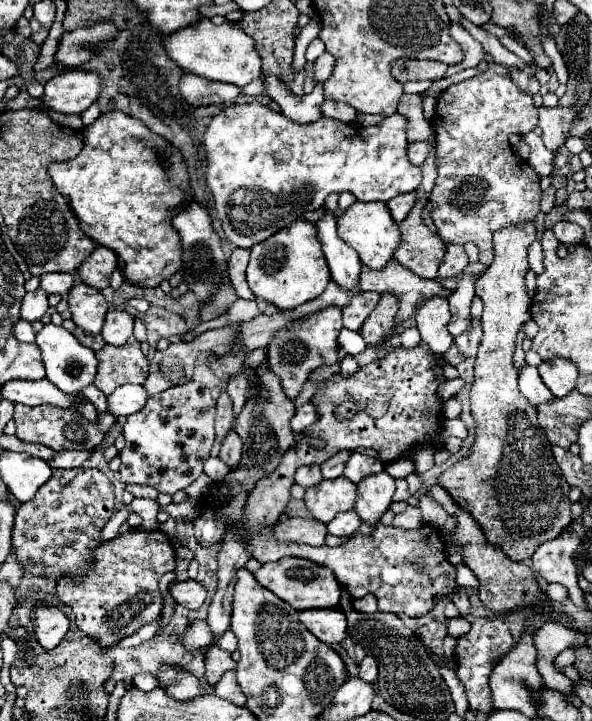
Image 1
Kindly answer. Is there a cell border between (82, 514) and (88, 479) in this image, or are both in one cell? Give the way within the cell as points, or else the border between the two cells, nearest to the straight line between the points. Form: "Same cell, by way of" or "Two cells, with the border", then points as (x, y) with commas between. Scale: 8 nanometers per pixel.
Same cell, by way of (76, 489)

